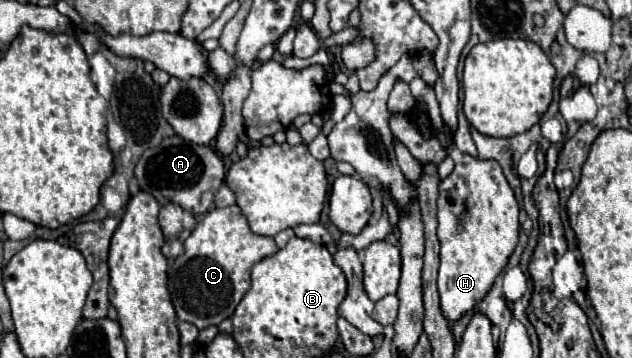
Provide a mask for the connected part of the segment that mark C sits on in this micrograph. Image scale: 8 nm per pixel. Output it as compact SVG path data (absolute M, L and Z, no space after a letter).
M238 205L208 211L184 241L184 255L176 257L168 271L168 289L180 321L194 323L198 329L220 325L232 317L236 305L250 289L250 269L254 263L278 251L272 237L250 231Z

